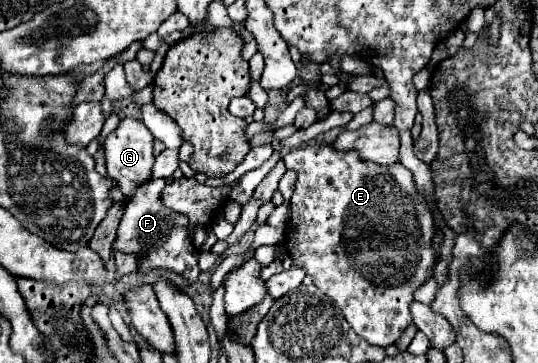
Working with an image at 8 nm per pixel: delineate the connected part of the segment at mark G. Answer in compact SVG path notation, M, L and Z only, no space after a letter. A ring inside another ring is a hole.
M123 118L119 126L107 136L105 140L105 162L107 162L107 174L117 180L121 192L125 196L133 194L135 188L151 178L151 166L153 166L153 134L149 128L137 120L137 118Z

